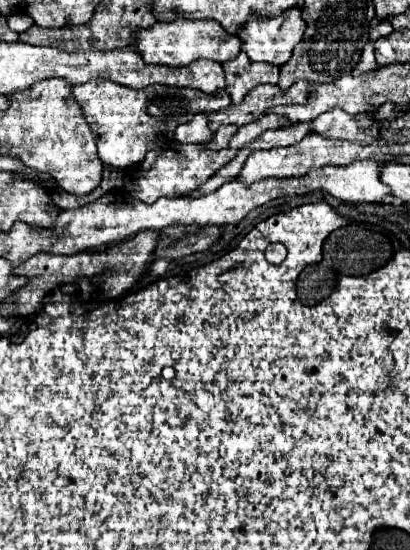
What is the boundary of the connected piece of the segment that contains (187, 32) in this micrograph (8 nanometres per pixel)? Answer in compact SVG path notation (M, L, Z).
M177 18L173 22L157 22L147 30L137 32L137 42L133 44L145 62L149 64L165 64L165 66L187 66L195 60L215 60L227 62L233 60L241 52L241 40L223 30L219 22L213 20L185 20Z

